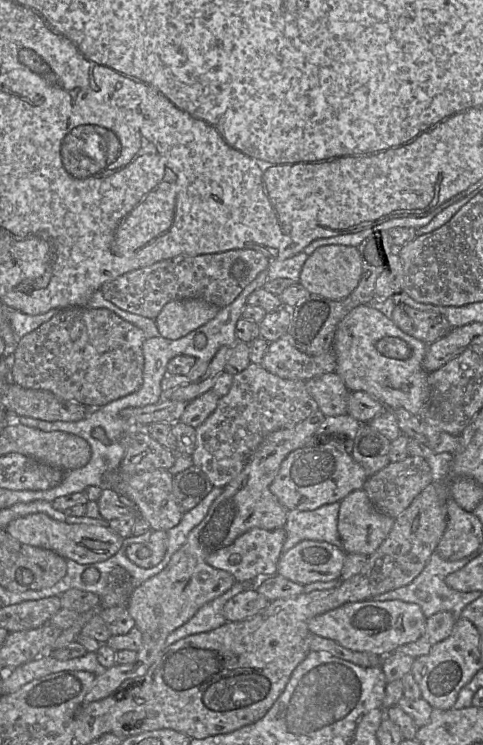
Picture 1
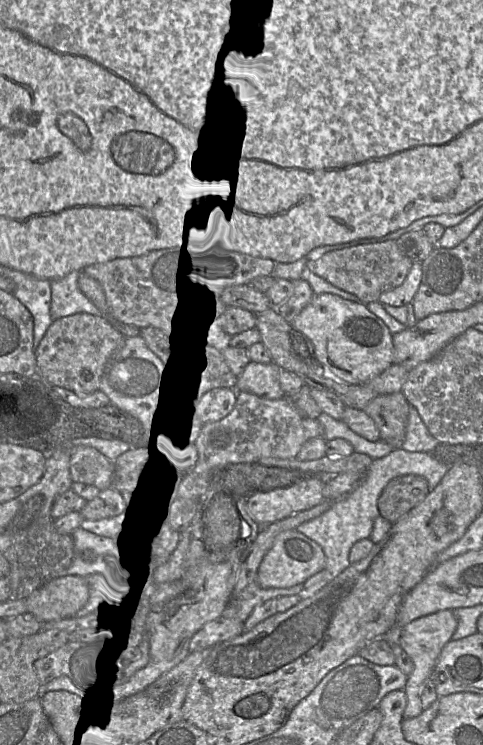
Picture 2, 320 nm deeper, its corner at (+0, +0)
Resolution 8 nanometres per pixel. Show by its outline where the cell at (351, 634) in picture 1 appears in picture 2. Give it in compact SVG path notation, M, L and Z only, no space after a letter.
M440 610L417 618L401 628L398 644L409 655L414 664L414 669L408 675L403 688L407 698L403 719L413 718L422 713L421 693L425 684L431 678L441 650L452 639L457 624L457 619L452 610Z

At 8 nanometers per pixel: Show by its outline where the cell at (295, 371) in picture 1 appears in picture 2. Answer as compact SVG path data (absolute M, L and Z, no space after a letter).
M250 361L238 377L236 390L249 392L265 399L280 399L286 394L279 382L281 367L273 362L263 364Z

